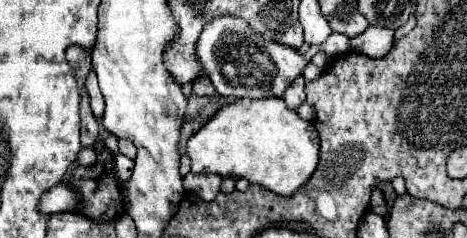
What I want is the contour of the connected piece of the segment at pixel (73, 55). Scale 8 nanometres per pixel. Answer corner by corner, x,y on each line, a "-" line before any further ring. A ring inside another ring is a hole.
70,46
68,52
66,52
66,58
68,58
68,62
74,66
80,86
84,86
86,74
92,70
92,64
90,64
90,52
80,50
80,46

